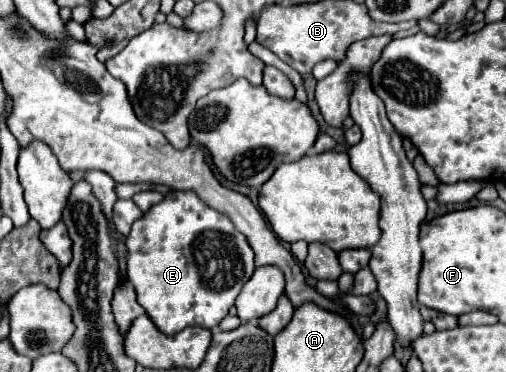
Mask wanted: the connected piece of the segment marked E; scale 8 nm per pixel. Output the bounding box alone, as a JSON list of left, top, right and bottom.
[126,192,254,334]

